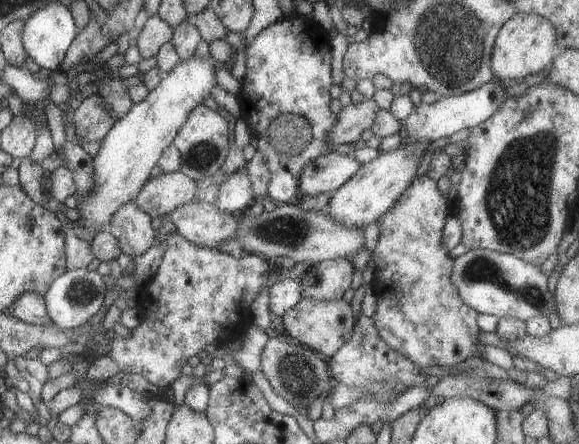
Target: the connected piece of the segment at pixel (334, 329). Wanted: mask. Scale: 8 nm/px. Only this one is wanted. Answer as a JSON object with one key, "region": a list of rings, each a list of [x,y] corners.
{"region":[[[300,298],[286,313],[281,315],[284,335],[311,350],[332,357],[336,350],[344,345],[351,336],[351,329],[355,322],[352,317],[350,303],[344,300],[315,300],[312,298]]]}

